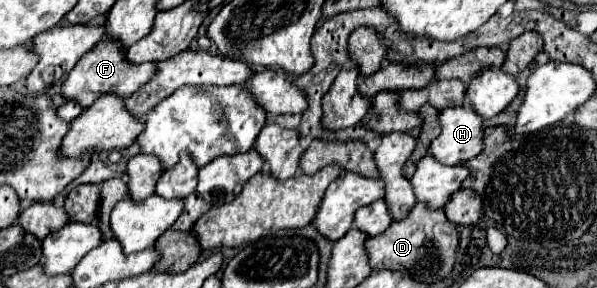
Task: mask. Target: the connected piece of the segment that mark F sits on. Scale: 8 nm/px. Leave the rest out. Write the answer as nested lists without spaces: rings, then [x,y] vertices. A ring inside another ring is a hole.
[[[107,39],[99,43],[91,53],[79,59],[79,63],[73,67],[73,71],[67,75],[63,83],[63,95],[67,99],[79,101],[83,107],[89,107],[91,103],[95,103],[97,97],[101,97],[103,93],[117,93],[121,97],[129,97],[131,93],[135,93],[135,89],[145,85],[155,75],[155,71],[157,71],[157,63],[133,65],[127,61],[123,45],[119,41]]]

